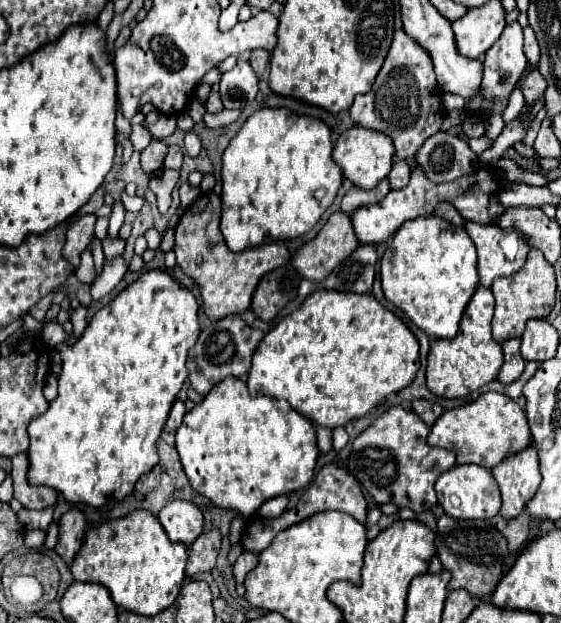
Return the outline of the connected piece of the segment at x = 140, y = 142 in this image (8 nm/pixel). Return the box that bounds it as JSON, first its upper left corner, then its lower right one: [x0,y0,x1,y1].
[129,124,153,152]

